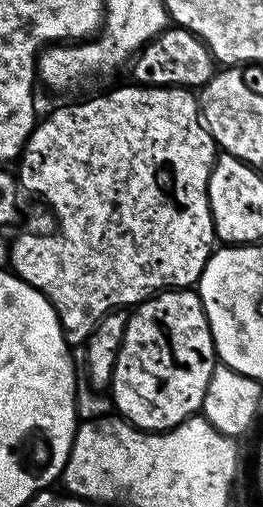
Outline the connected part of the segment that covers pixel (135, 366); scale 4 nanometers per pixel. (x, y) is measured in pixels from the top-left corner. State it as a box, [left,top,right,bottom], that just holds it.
[110,288,217,433]

